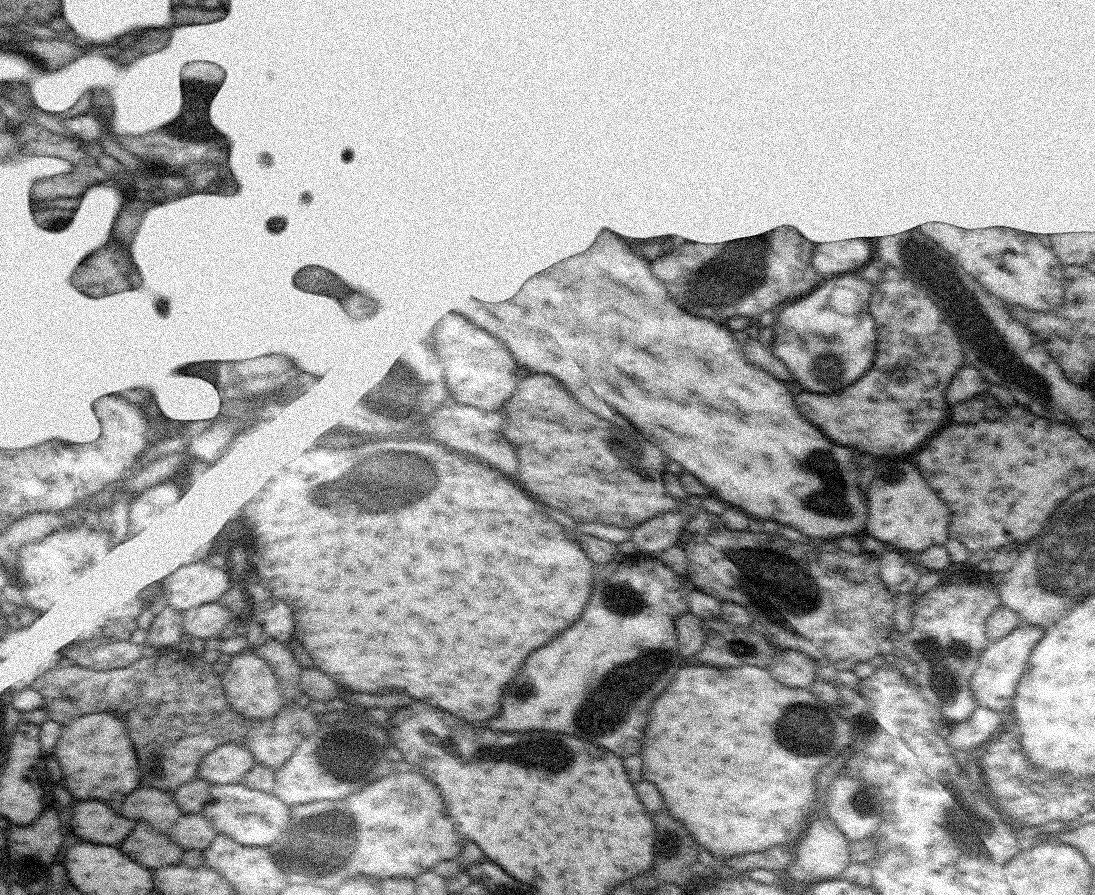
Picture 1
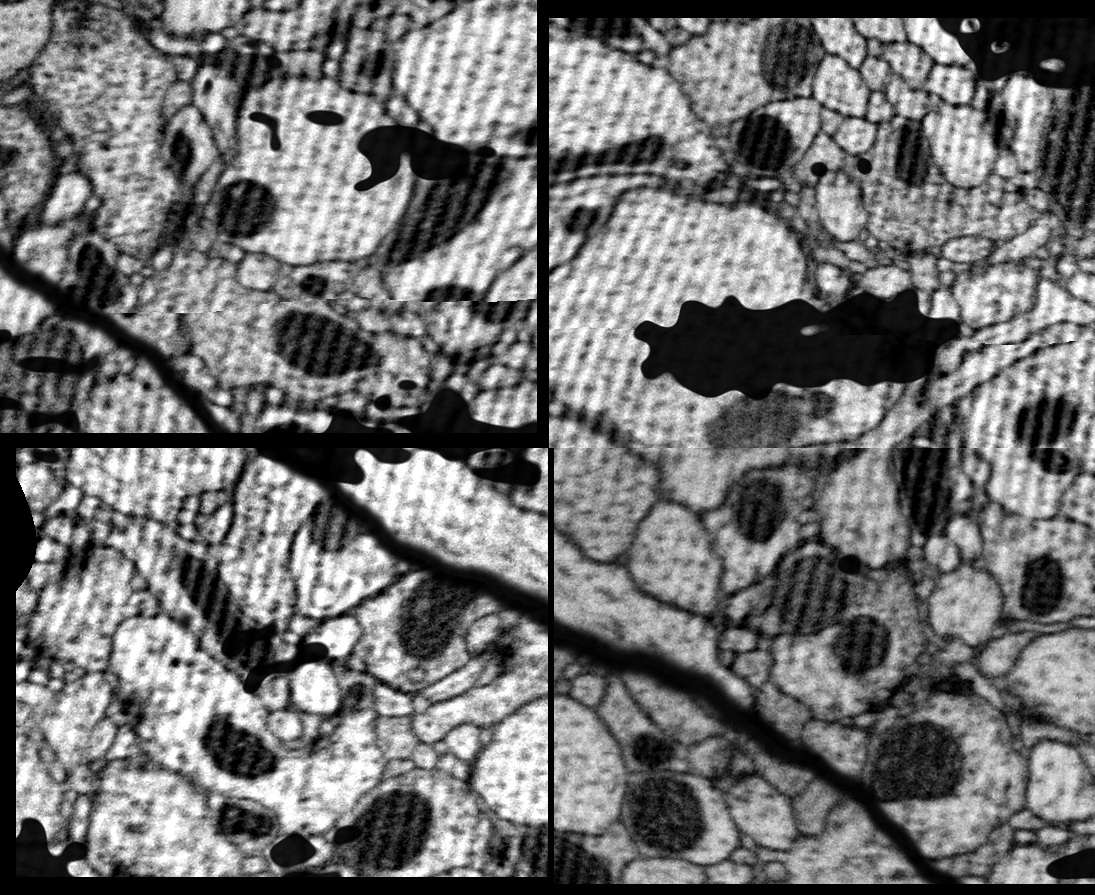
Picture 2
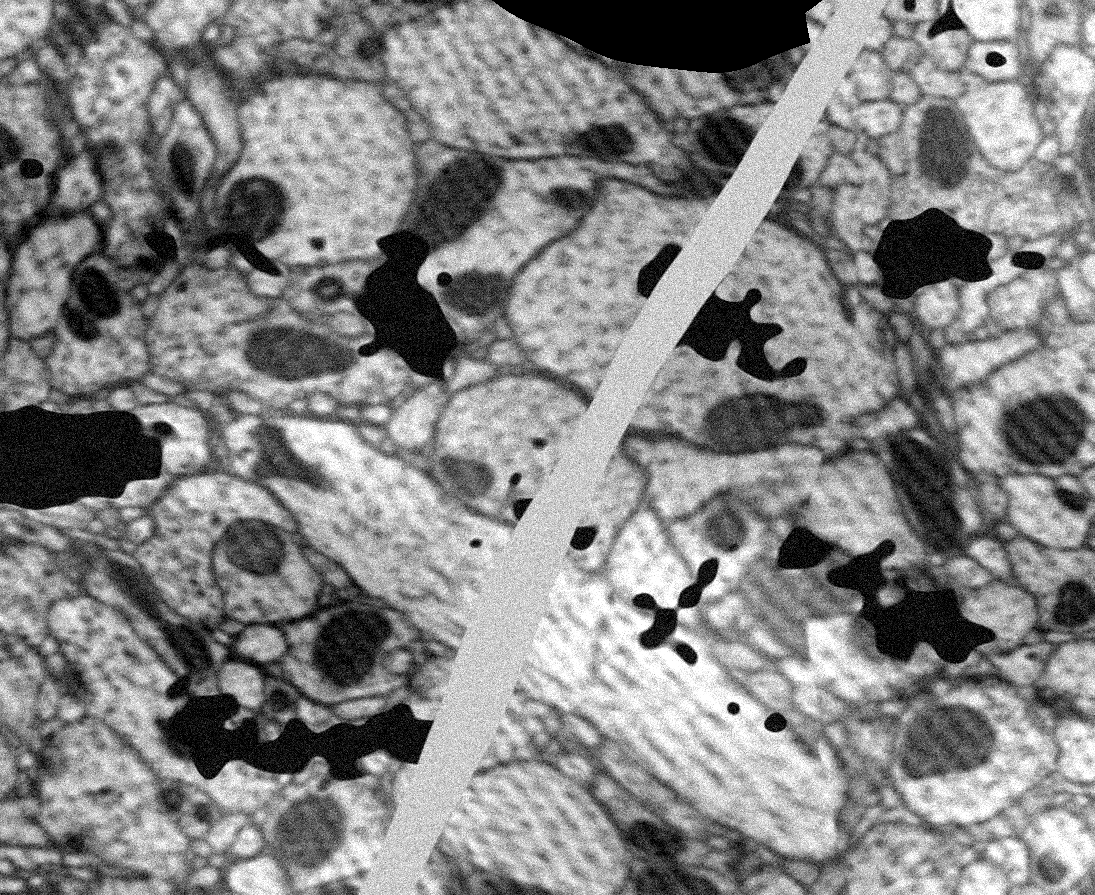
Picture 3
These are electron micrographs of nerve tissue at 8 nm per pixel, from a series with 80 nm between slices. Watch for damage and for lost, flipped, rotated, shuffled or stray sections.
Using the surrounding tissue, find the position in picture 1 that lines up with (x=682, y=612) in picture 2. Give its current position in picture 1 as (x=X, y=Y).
(x=470, y=316)

